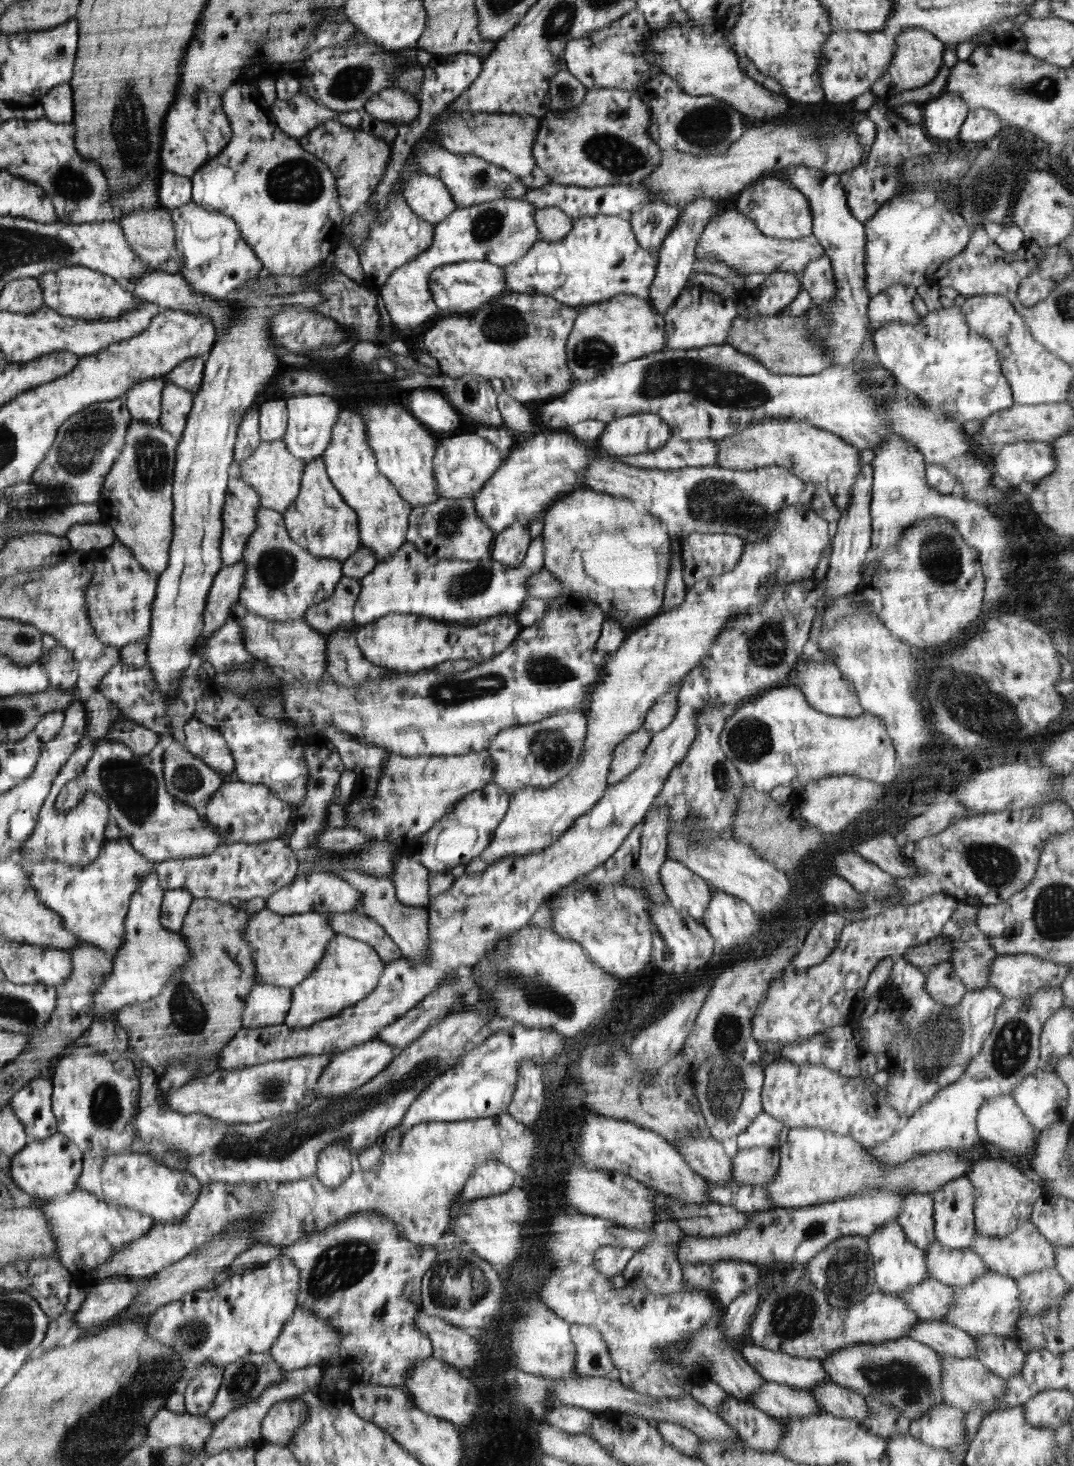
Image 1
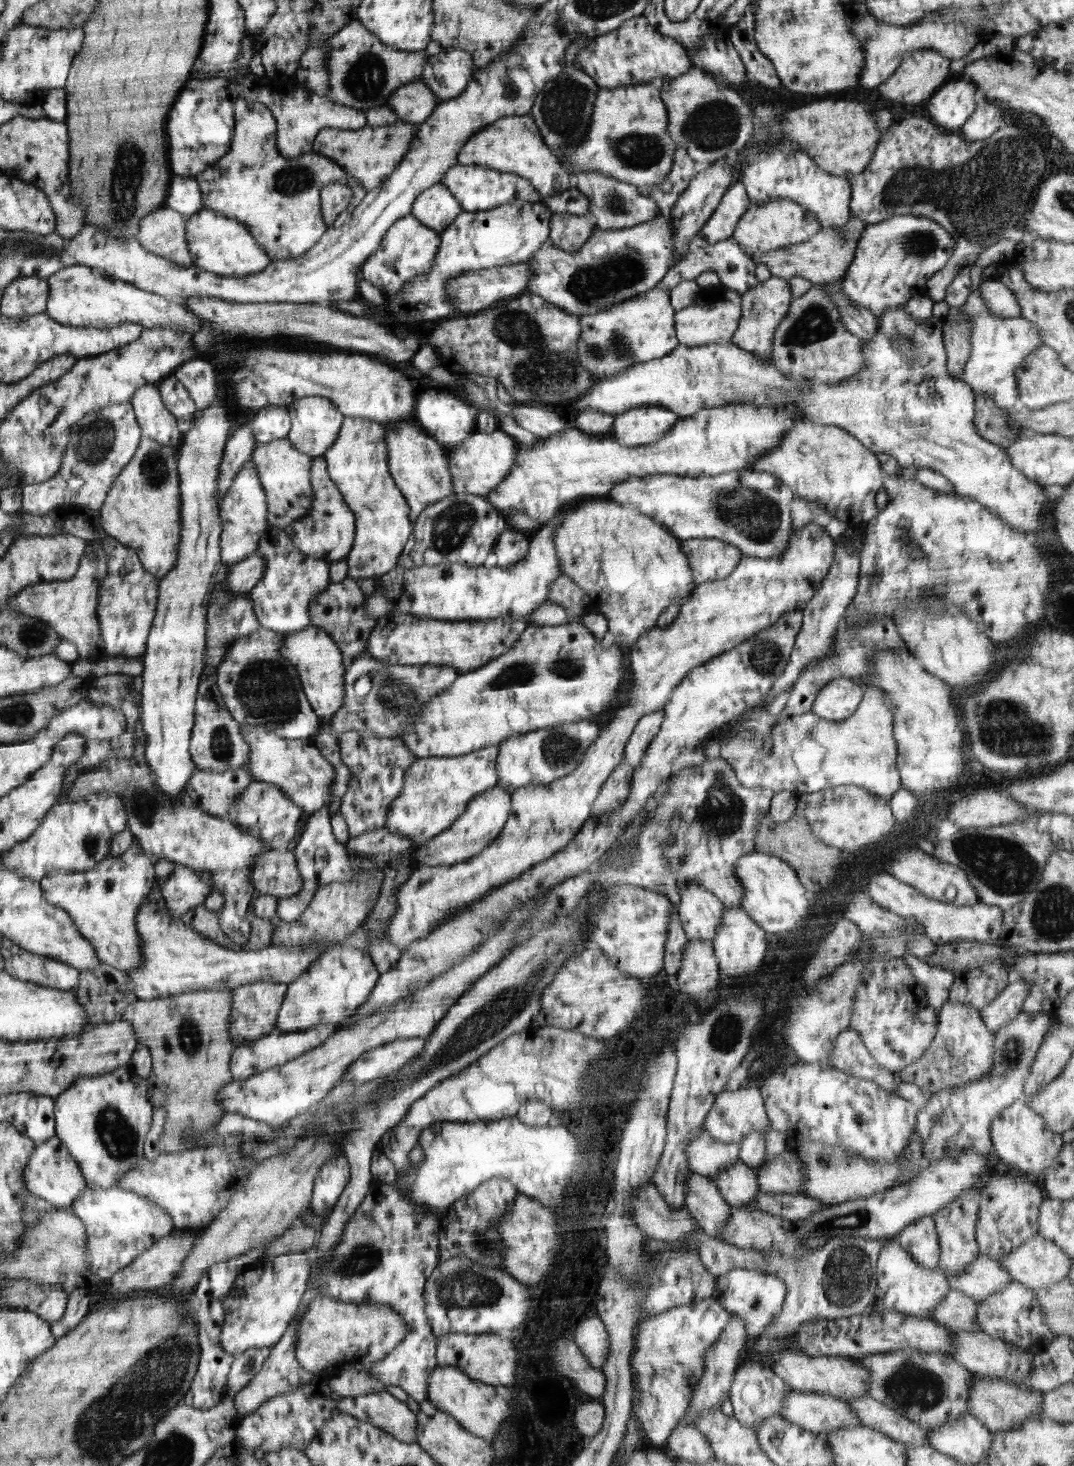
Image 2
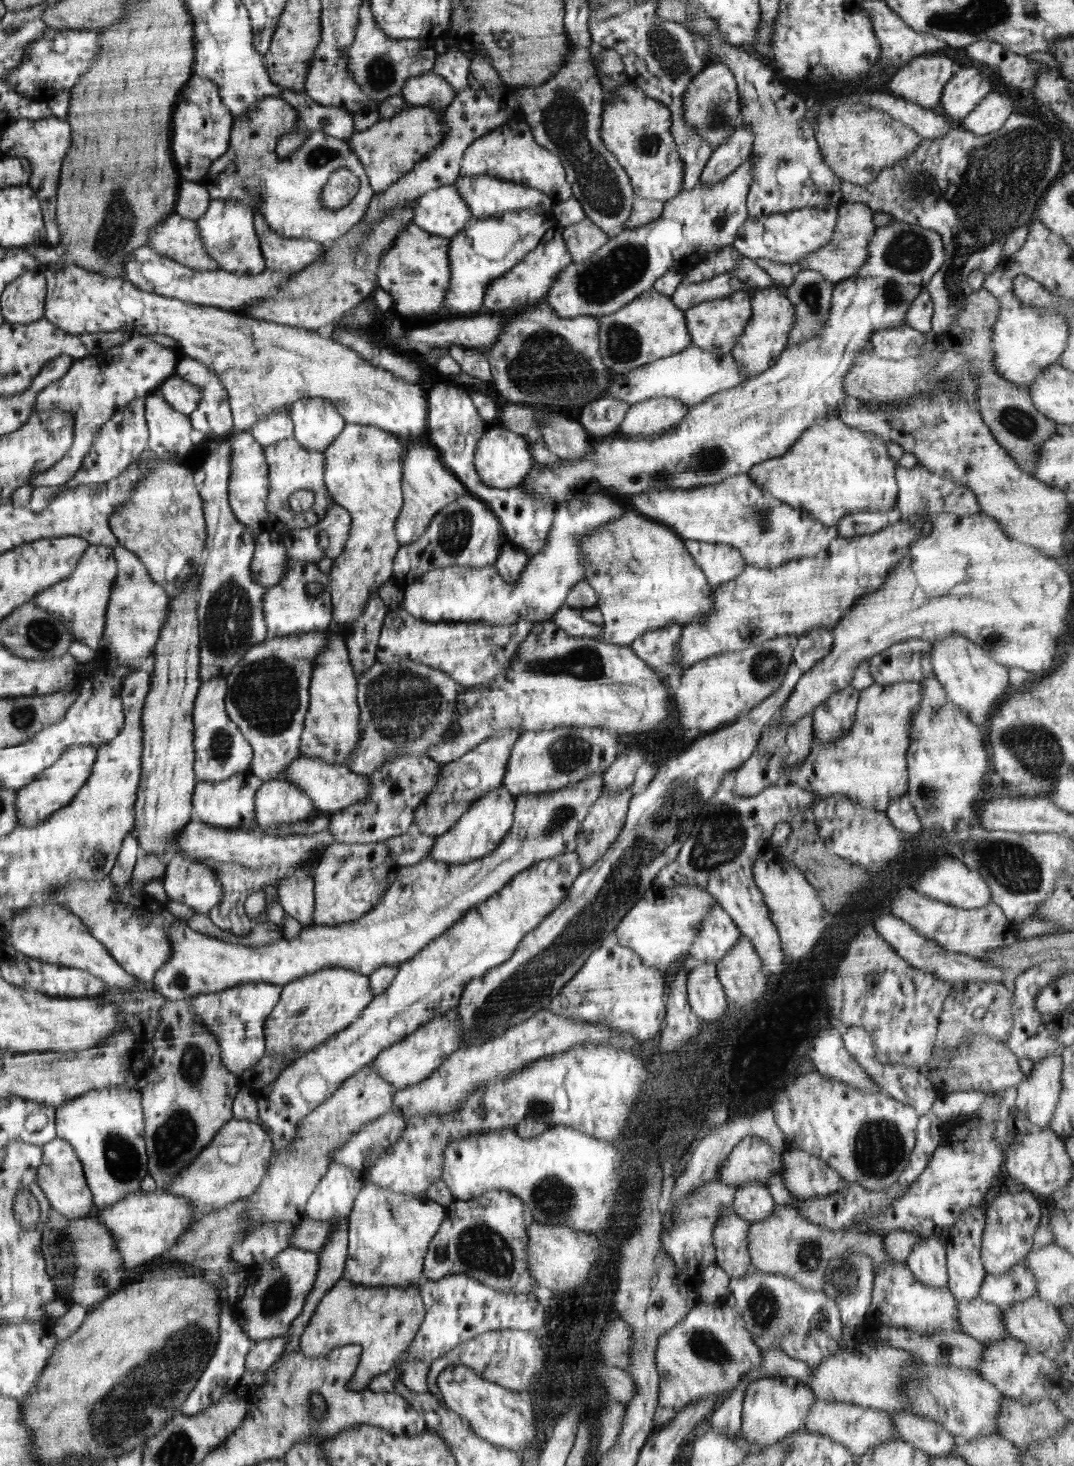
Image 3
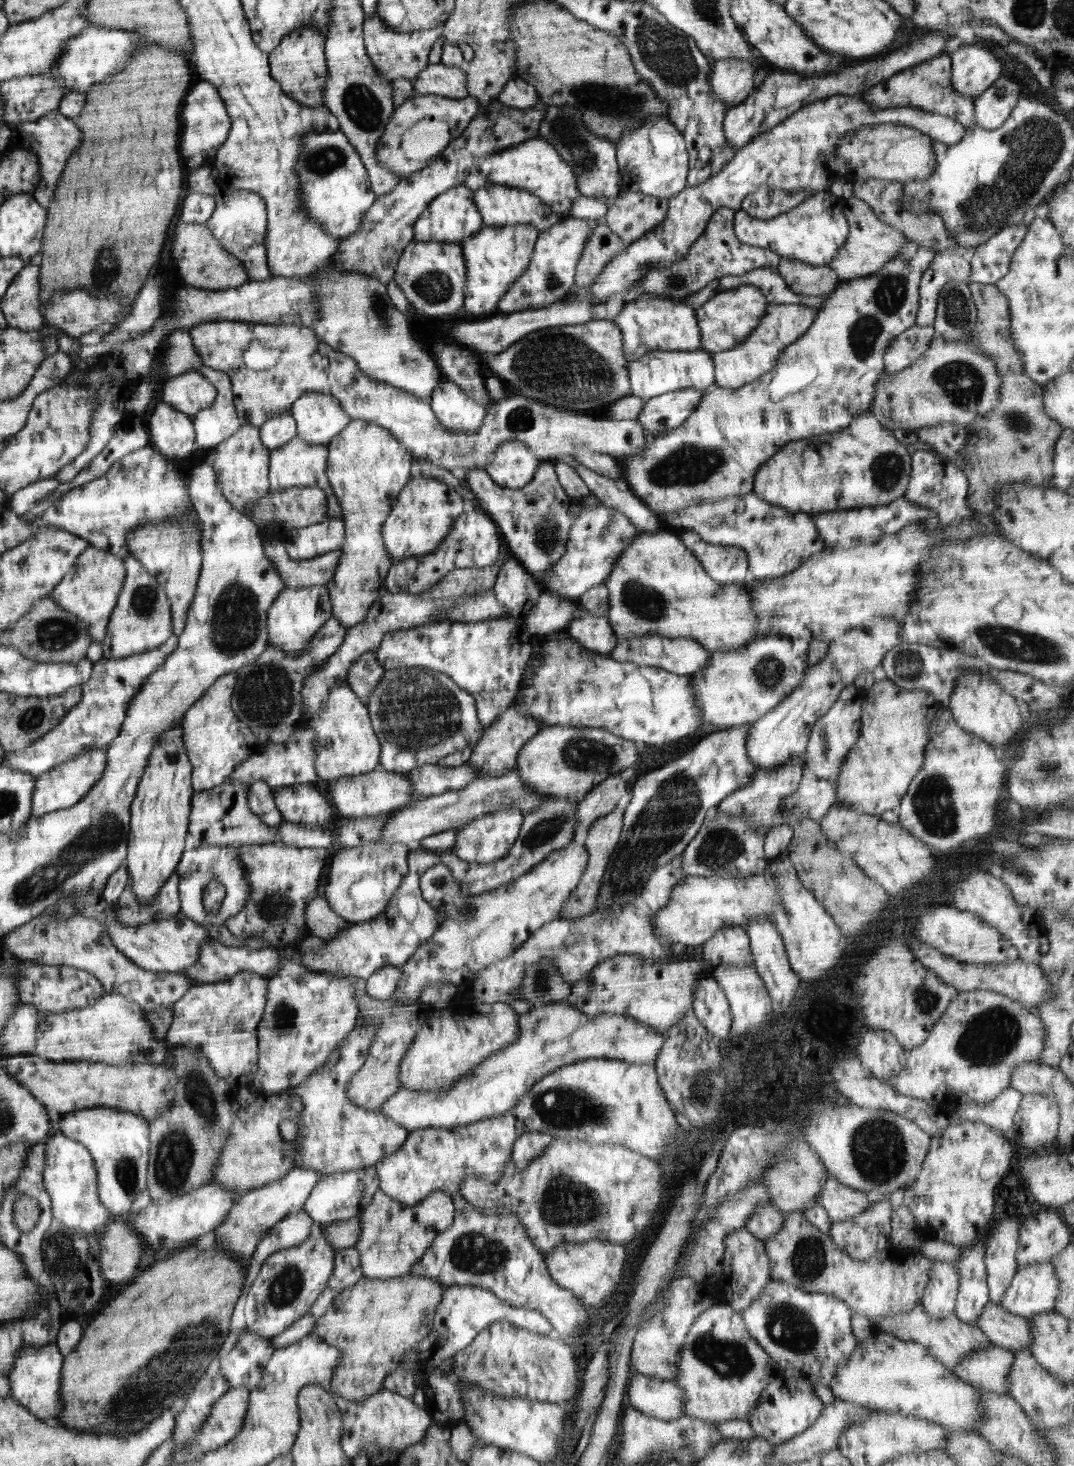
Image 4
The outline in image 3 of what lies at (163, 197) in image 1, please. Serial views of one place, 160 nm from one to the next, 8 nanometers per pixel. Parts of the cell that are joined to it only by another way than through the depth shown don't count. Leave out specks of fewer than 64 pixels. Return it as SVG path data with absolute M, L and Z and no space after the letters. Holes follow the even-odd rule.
M184 180L179 184L175 213L181 218L196 220L204 214L210 201L208 192L199 182Z

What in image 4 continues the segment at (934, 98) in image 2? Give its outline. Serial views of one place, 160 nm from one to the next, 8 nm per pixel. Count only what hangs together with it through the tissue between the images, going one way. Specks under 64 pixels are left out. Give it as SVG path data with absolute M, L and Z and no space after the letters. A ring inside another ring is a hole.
M980 41L960 45L950 56L950 81L953 90L975 98L1000 76L1001 64Z

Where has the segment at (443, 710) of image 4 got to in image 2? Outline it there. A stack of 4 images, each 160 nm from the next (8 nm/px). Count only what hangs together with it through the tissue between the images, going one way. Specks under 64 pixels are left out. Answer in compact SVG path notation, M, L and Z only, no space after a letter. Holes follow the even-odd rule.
M364 651L358 654L345 667L343 675L344 697L342 707L334 712L330 719L330 731L319 731L311 735L307 742L319 749L334 768L334 782L332 783L331 797L340 797L347 788L351 778L350 768L341 760L338 736L348 730L356 730L362 734L373 734L377 738L395 738L400 730L408 728L420 714L423 704L443 692L455 680L458 671L450 666L409 666L390 665L375 660ZM359 676L367 676L371 689L364 696L357 696L353 692L353 682Z

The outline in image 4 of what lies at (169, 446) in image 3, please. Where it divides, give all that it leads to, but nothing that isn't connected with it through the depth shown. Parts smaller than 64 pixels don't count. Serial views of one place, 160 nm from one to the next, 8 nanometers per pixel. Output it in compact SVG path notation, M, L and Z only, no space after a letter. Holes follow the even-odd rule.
M162 401L155 404L145 422L150 446L169 458L187 457L193 450L193 428L189 415Z

